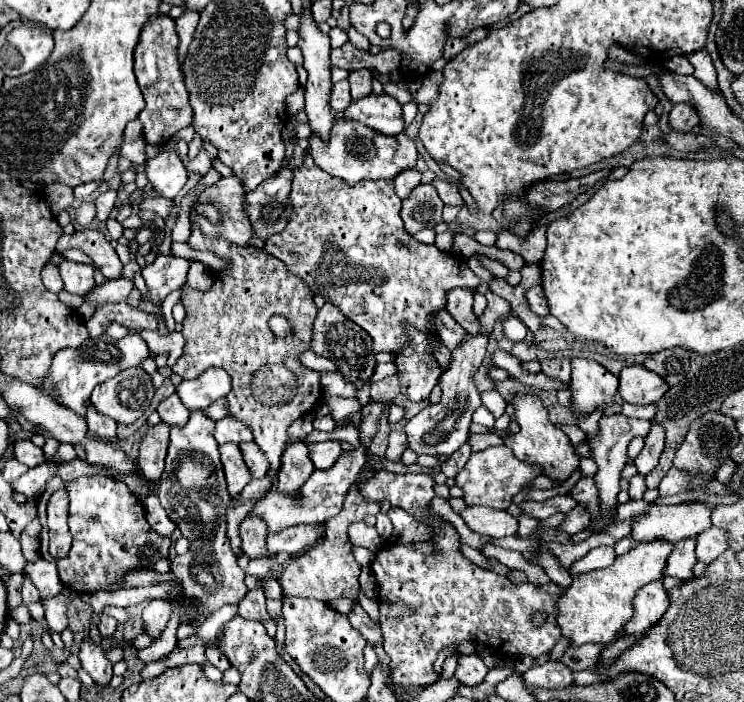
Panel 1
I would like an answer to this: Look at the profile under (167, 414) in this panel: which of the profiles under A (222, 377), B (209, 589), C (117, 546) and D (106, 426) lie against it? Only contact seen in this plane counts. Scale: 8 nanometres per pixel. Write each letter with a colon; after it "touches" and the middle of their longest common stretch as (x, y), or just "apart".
A: touches (182, 402)
B: touches (184, 425)
C: apart
D: apart

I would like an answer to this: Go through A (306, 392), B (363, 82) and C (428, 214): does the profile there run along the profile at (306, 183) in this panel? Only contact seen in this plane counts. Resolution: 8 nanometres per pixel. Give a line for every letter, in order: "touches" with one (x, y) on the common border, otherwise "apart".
A: touches (290, 271)
B: apart
C: touches (403, 220)

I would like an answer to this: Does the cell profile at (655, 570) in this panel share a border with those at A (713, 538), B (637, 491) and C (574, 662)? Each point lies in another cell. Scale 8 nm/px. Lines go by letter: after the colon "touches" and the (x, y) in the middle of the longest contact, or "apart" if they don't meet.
A: apart
B: apart
C: touches (587, 643)

